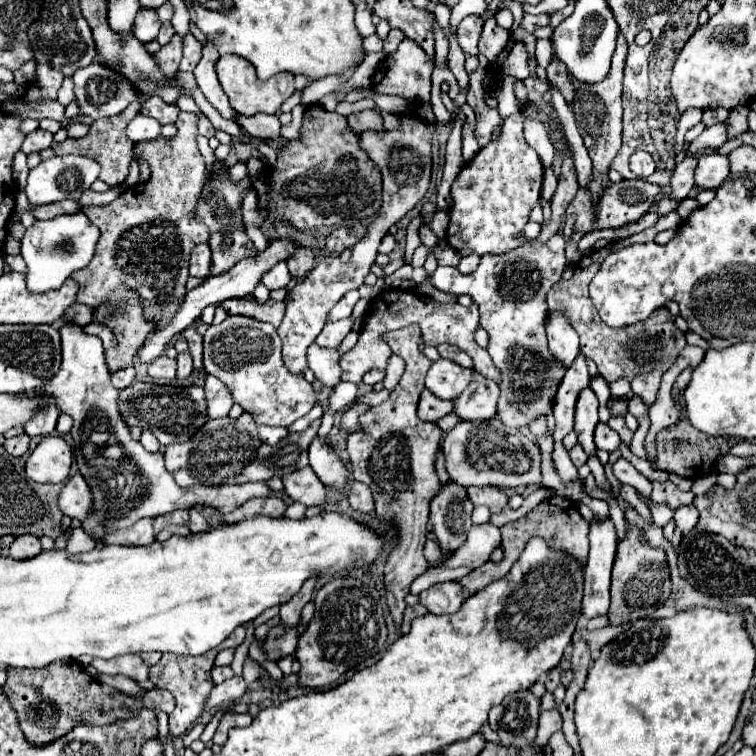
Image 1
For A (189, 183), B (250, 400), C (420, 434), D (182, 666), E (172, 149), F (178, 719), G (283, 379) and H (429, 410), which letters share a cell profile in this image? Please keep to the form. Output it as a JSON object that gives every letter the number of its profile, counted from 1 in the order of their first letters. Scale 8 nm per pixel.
{"A":1,"B":2,"C":3,"D":4,"E":1,"F":4,"G":2,"H":5}

